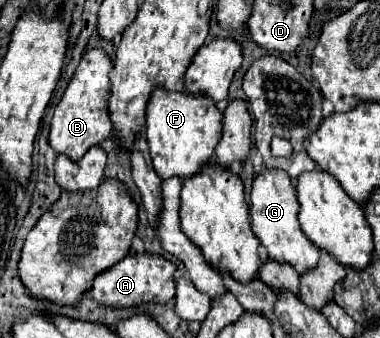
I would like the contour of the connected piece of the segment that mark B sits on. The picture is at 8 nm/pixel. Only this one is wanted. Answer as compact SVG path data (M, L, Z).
M89 50L83 54L83 60L79 64L79 68L75 70L71 82L67 84L63 98L59 100L59 104L55 106L53 118L51 118L51 132L49 132L49 144L57 154L65 154L71 160L81 160L83 154L91 148L97 146L101 140L111 136L111 122L109 122L109 110L107 110L107 100L109 100L109 88L111 88L111 80L109 80L109 72L113 68L113 62L109 60L105 50Z

